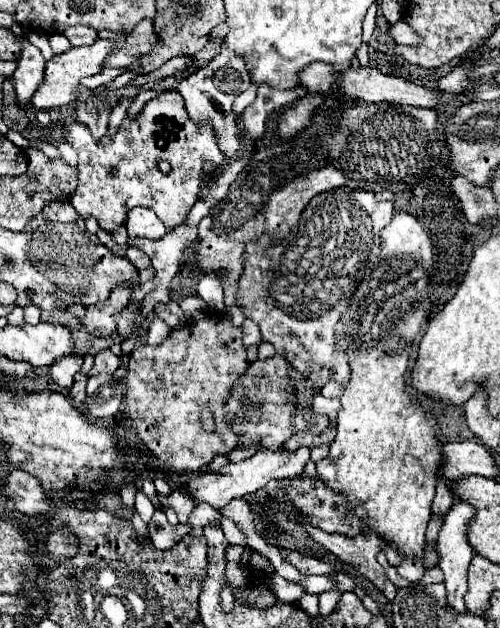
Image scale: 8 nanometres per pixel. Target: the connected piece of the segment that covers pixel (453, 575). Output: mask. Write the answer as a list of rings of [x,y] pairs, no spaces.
[[[455,500],[451,506],[451,512],[443,518],[443,526],[439,530],[439,538],[437,538],[437,552],[439,552],[439,568],[445,574],[445,588],[447,588],[447,606],[455,612],[467,612],[463,596],[467,592],[467,568],[469,562],[473,558],[473,548],[467,542],[467,524],[473,518],[473,508],[471,504],[463,502],[463,500]]]

